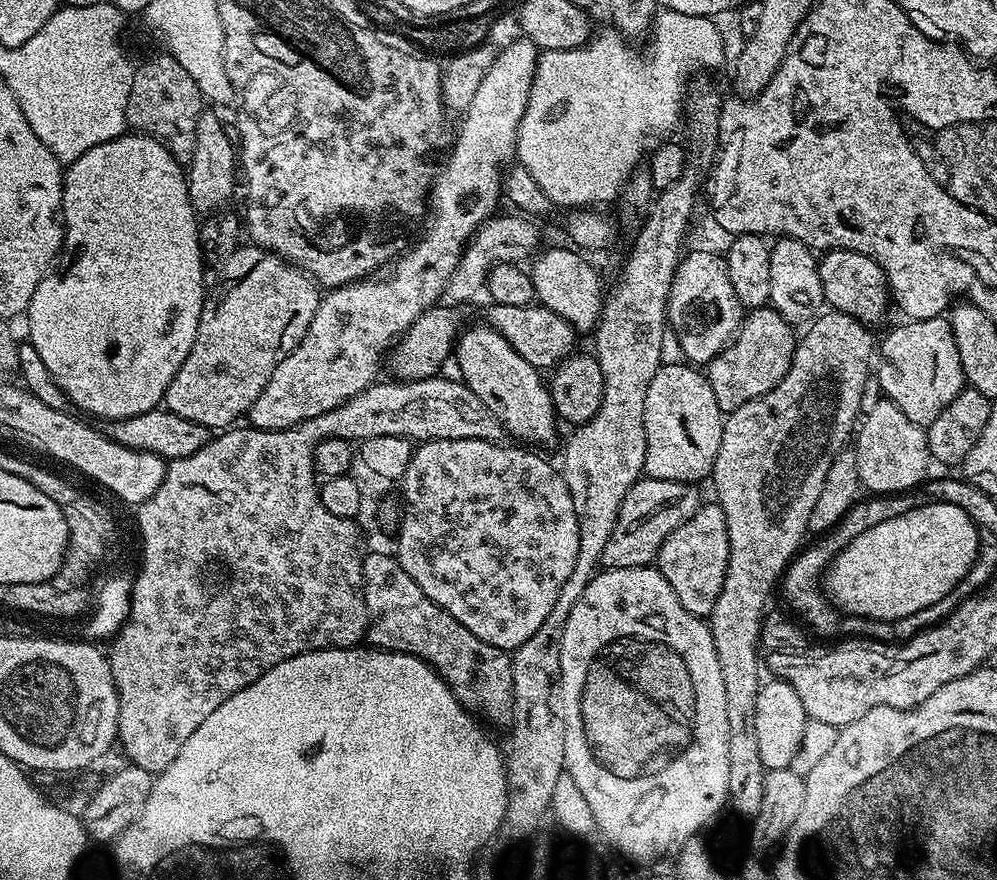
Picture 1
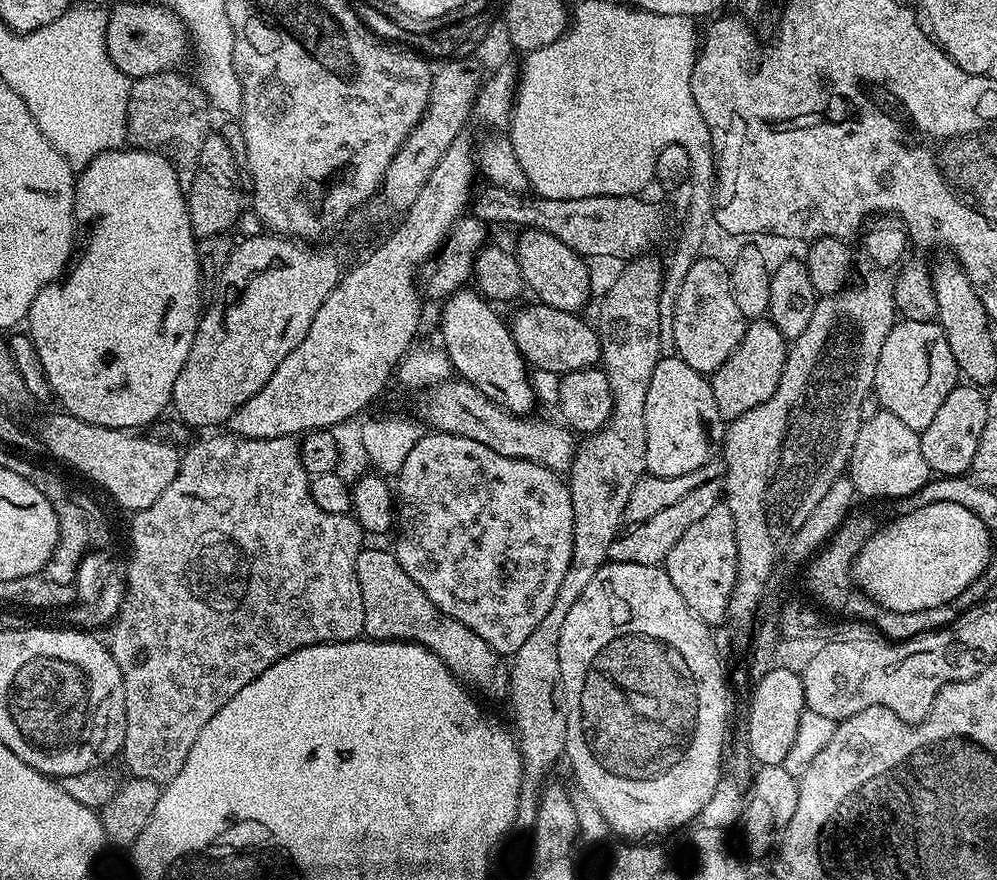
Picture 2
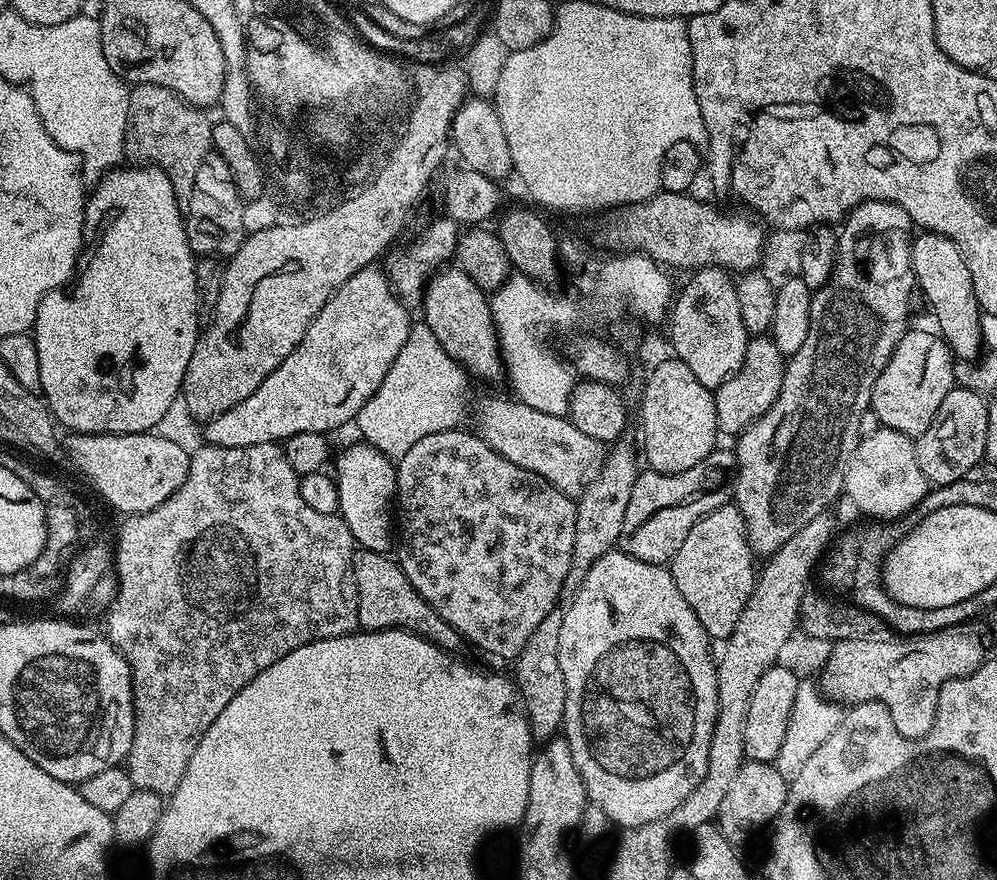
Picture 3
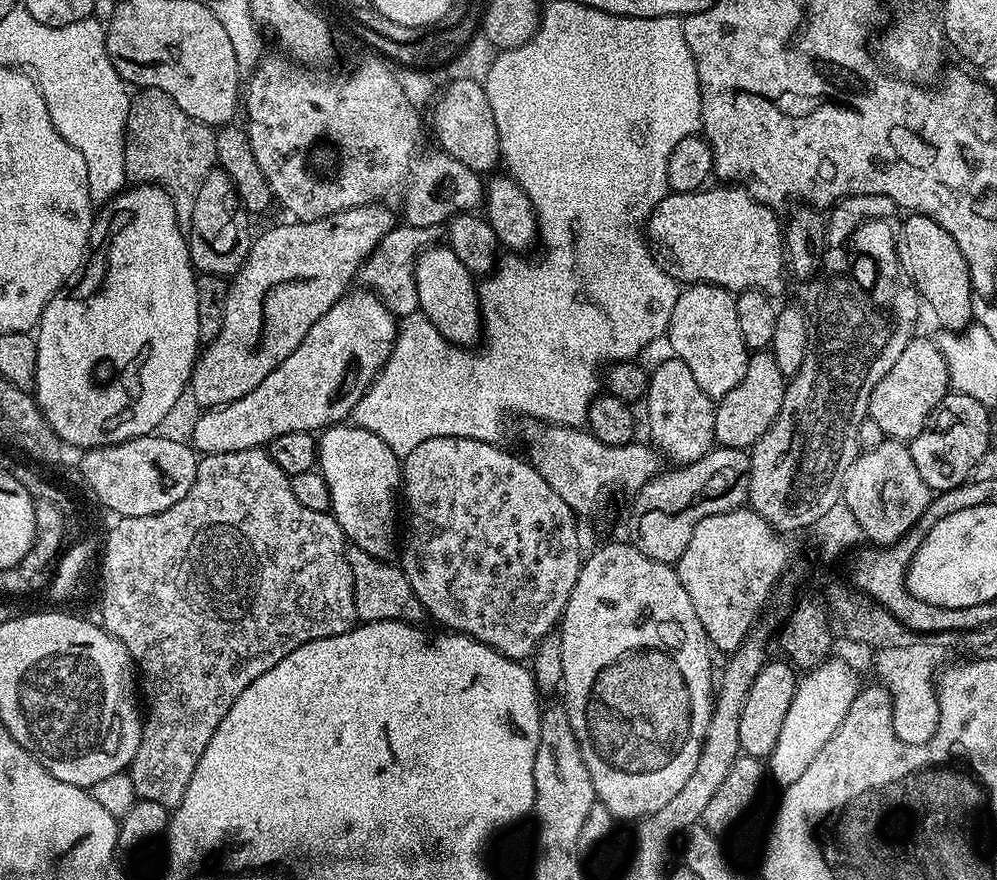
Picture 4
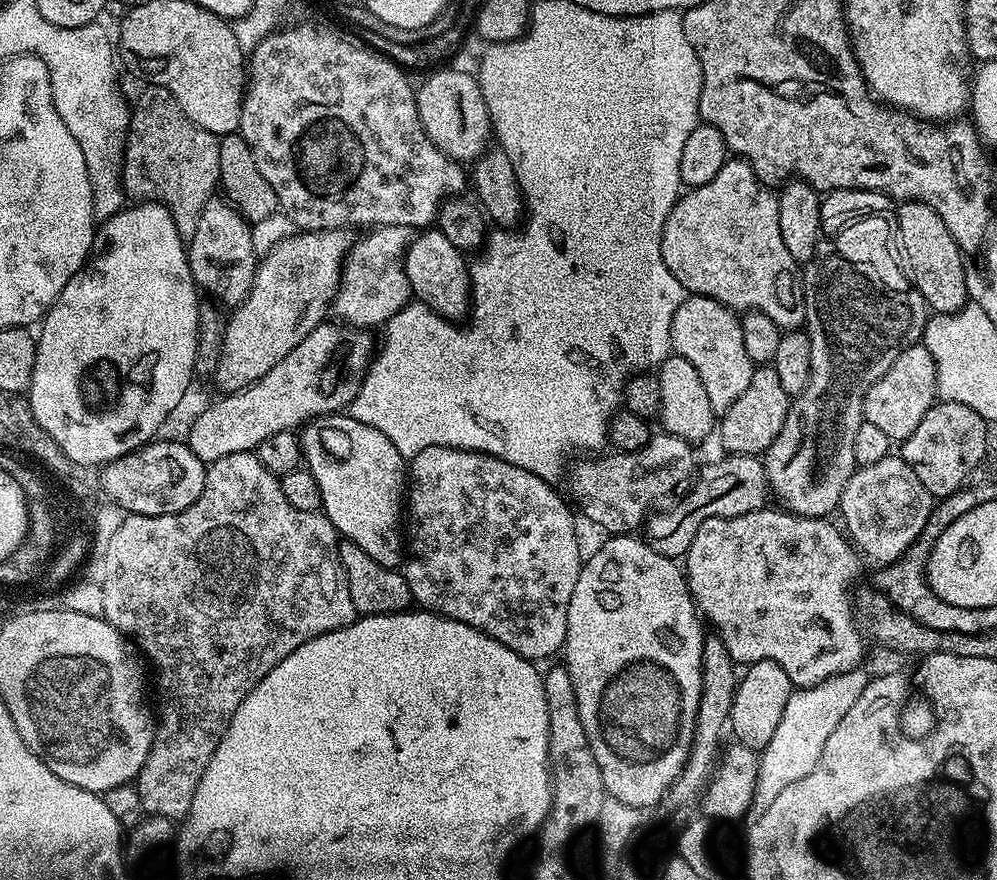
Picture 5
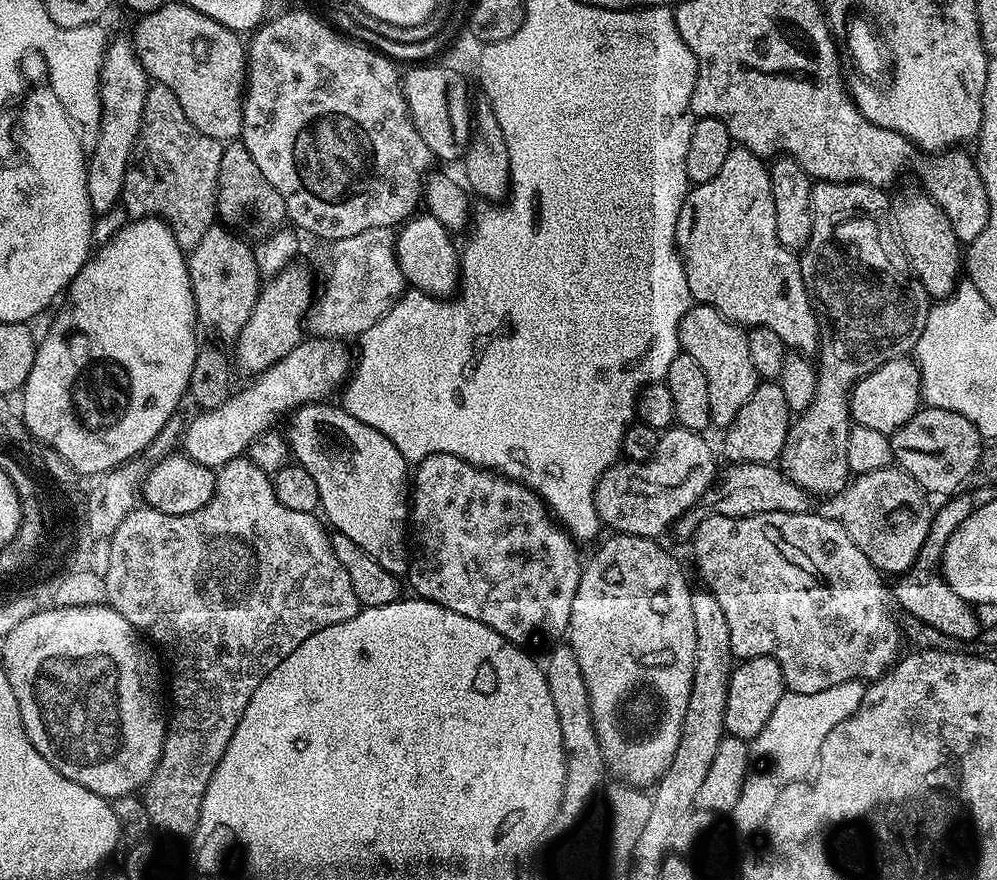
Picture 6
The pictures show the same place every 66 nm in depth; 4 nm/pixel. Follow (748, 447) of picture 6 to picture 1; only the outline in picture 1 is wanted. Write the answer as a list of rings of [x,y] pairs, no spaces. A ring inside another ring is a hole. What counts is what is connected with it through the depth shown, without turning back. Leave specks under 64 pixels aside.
[[[771,306],[753,308],[741,319],[732,343],[706,365],[710,390],[714,390],[721,412],[733,412],[738,406],[774,390],[774,386],[786,378],[798,339],[797,333],[792,332],[795,332],[793,325],[788,324],[786,318],[782,318],[782,314],[775,312]]]

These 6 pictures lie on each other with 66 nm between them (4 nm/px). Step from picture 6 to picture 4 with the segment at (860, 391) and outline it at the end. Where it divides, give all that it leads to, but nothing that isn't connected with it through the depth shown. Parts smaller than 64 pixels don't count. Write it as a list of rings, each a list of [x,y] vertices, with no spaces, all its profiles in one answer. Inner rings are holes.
[[[914,338],[902,350],[898,362],[890,366],[890,370],[874,386],[868,403],[868,418],[878,422],[879,429],[886,438],[910,442],[926,426],[926,418],[942,402],[942,398],[950,390],[948,367],[942,350],[935,339],[920,340]]]

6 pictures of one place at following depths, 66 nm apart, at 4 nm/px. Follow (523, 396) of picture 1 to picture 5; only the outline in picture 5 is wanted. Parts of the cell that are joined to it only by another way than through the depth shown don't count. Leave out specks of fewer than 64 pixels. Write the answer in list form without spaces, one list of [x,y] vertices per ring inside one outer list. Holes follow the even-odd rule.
[[[436,226],[417,231],[404,255],[404,269],[413,297],[453,322],[463,321],[470,312],[472,279],[468,277],[469,267],[465,253],[455,248]]]

